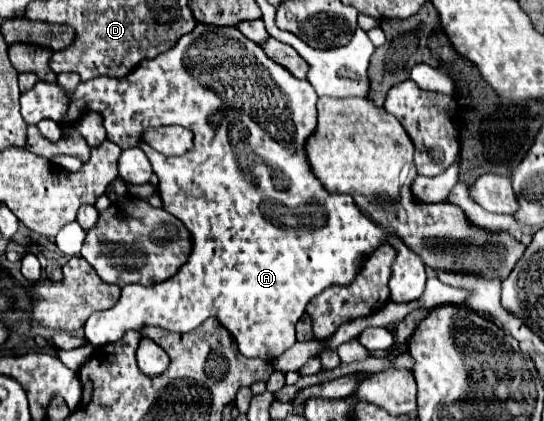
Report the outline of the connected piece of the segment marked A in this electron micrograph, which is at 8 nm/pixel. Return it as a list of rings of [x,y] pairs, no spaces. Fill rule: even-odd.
[[[199,23],[189,35],[183,35],[173,49],[155,59],[145,59],[121,79],[95,77],[87,83],[81,81],[75,91],[67,91],[59,87],[59,83],[39,81],[31,91],[21,95],[21,115],[25,123],[51,119],[73,125],[73,121],[79,121],[85,113],[95,111],[103,117],[109,141],[117,143],[121,149],[140,147],[149,157],[153,173],[159,177],[163,209],[179,217],[191,235],[191,255],[177,275],[151,287],[127,285],[115,307],[97,311],[87,319],[85,339],[95,347],[113,343],[129,329],[147,325],[189,333],[205,319],[215,317],[235,337],[245,357],[259,357],[271,363],[296,343],[295,328],[305,305],[331,285],[345,287],[353,283],[367,255],[383,243],[389,243],[397,251],[389,279],[391,299],[395,303],[409,303],[423,295],[427,275],[419,255],[401,239],[367,219],[357,209],[351,195],[329,193],[323,183],[311,175],[305,153],[305,143],[317,127],[317,95],[311,83],[293,77],[281,65],[273,63],[257,43],[243,37],[235,27],[207,27]],[[159,125],[181,125],[189,129],[193,133],[193,149],[181,157],[165,157],[155,151],[142,140],[142,134],[145,129]],[[273,217],[291,217],[291,223],[281,225],[279,219]]]

